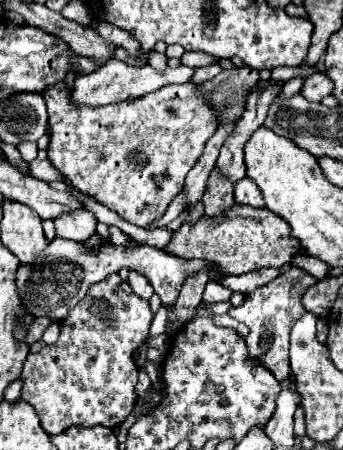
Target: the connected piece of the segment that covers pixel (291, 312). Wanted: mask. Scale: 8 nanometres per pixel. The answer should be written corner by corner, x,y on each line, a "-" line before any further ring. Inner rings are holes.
289,268
273,282
247,294
241,306
229,310
231,318
243,322
249,328
249,336
247,336
249,358
259,360
279,382
289,376
289,332
291,332
295,320
305,314
301,296
315,282
317,282
317,278
307,274
305,270

